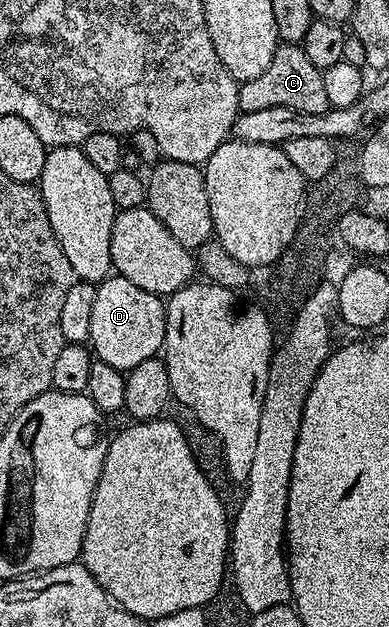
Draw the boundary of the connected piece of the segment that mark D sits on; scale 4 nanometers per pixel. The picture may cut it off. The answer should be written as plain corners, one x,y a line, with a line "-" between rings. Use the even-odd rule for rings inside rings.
111,274
96,287
96,303
92,305
92,330
89,347
97,359
129,370
148,358
158,356
166,343
166,305
163,297
140,290
128,278

